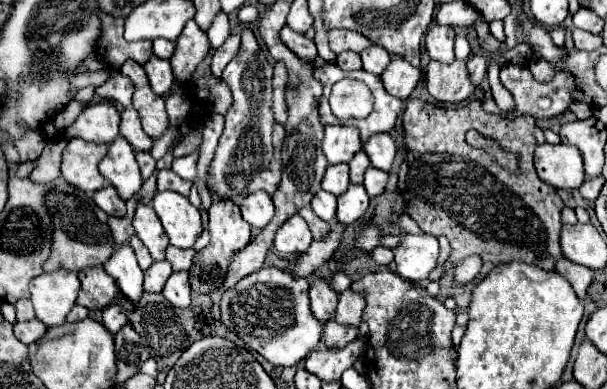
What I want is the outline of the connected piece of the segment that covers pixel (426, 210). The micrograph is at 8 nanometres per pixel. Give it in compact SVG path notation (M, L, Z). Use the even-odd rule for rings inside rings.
M422 99L406 101L406 109L402 113L406 159L398 171L398 177L400 177L398 189L406 203L406 215L410 215L418 223L418 227L426 233L446 235L452 245L452 253L448 259L450 265L444 267L444 275L440 279L440 293L438 293L440 303L444 303L446 297L454 297L458 307L466 309L470 305L470 293L474 285L480 283L488 275L488 271L492 271L492 267L502 265L502 263L512 263L512 261L524 261L524 263L538 265L542 269L554 269L554 263L562 255L558 239L560 239L560 229L562 229L564 203L558 197L556 189L544 183L536 173L536 167L532 161L534 147L536 147L536 139L532 141L534 125L536 125L536 119L532 115L518 115L516 119L508 119L502 115L486 113L482 109L480 99L468 99L452 107L438 105L438 103L434 105ZM470 129L478 129L486 137L500 141L500 145L504 145L506 149L520 153L520 175L512 175L506 169L500 169L492 161L492 157L488 157L486 153L480 153L480 149L472 149L470 145L466 145L464 135ZM472 253L478 253L482 257L482 263L484 263L482 273L464 287L452 287L450 283L450 271L454 267L452 263L456 263L462 255L472 255Z

